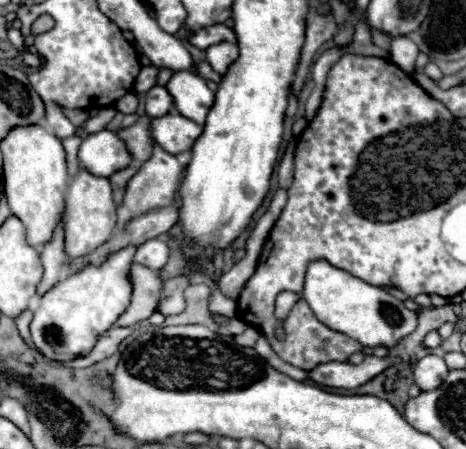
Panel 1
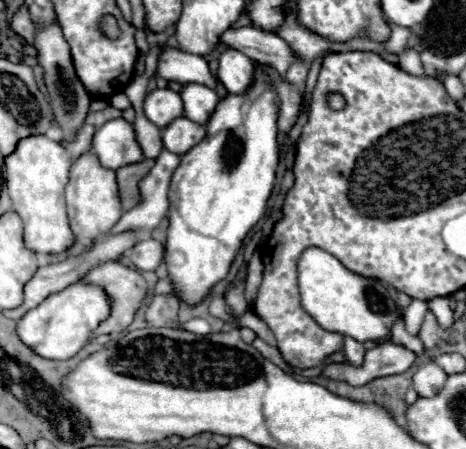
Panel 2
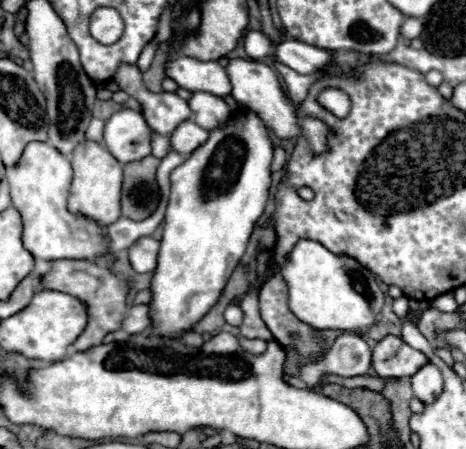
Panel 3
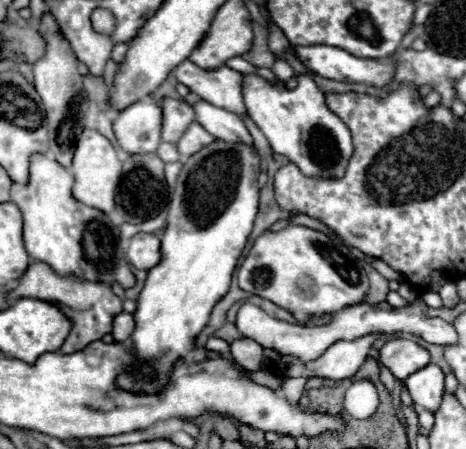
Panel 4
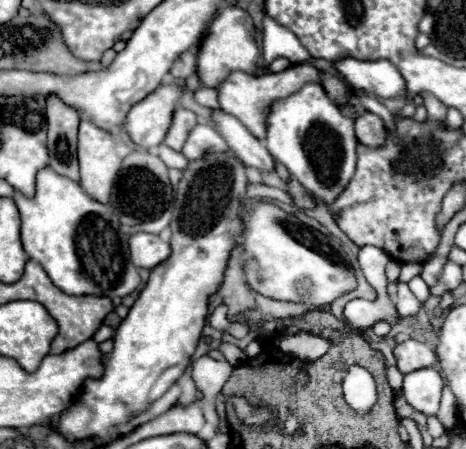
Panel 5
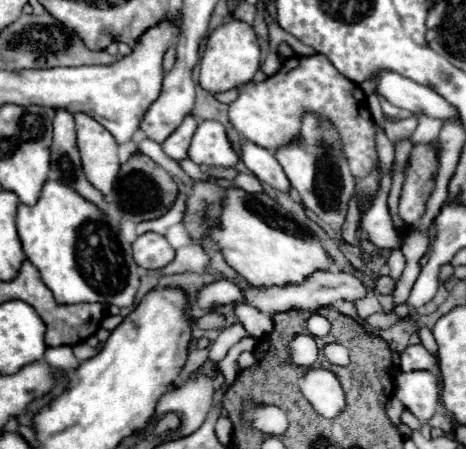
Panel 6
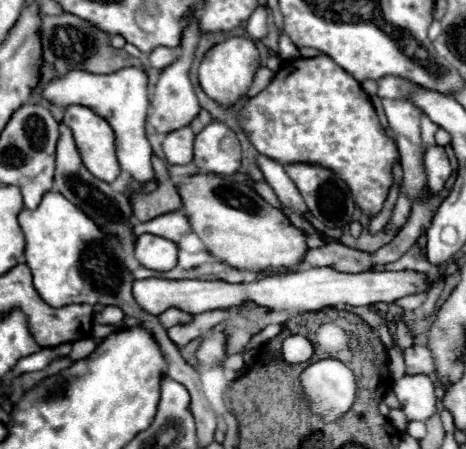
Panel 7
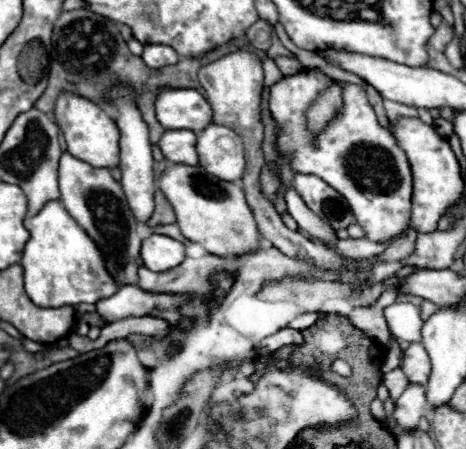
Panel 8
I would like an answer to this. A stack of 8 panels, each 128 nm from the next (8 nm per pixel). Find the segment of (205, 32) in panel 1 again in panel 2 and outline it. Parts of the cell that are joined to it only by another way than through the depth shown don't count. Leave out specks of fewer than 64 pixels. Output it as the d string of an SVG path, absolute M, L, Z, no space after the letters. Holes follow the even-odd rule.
M256 26L230 28L228 32L224 32L224 36L220 36L220 40L240 50L254 62L276 68L282 76L286 74L288 66L296 60L296 54L286 40L282 40L276 32L266 32Z

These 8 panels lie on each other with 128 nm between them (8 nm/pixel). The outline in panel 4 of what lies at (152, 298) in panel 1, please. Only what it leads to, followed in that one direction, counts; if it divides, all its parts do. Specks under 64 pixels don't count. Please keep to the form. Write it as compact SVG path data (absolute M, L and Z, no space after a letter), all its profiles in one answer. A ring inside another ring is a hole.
M32 262L24 272L24 276L18 280L16 288L10 290L10 300L18 298L36 298L52 302L66 314L66 318L72 322L72 330L60 348L62 354L78 352L86 348L90 342L100 340L104 334L112 330L114 316L122 312L122 300L110 290L108 284L88 284L88 280L72 280L72 276L70 278L56 276L56 272L52 272L52 268L48 268L48 264L44 262Z

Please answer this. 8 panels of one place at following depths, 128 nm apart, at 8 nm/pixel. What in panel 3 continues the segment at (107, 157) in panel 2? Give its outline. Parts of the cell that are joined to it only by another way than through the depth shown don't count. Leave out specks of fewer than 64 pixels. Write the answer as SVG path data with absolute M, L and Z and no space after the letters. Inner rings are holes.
M132 108L118 110L104 128L104 144L122 164L142 160L152 152L152 128L142 112Z

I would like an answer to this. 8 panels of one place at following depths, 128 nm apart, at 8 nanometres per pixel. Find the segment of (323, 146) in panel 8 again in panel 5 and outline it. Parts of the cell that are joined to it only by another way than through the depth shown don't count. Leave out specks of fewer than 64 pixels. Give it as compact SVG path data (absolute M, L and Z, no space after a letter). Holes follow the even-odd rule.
M292 64L290 68L286 68L284 72L278 74L262 74L262 76L248 76L244 72L232 72L232 76L228 76L220 86L218 86L218 100L220 100L220 108L232 116L236 116L250 132L252 136L256 136L258 140L266 138L266 118L268 118L268 110L276 100L284 100L292 94L296 94L302 86L316 82L322 84L322 76L320 70L314 64Z

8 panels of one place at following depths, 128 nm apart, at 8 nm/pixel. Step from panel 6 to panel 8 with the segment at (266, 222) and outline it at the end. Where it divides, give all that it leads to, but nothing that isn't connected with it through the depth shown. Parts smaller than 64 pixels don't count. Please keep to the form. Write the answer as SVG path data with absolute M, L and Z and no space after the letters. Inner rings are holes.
M168 164L158 178L158 188L174 208L176 224L180 226L182 234L188 240L202 244L210 254L222 258L240 256L256 248L260 232L242 188L234 182L216 180L216 176L208 176L208 172L204 172L200 166Z

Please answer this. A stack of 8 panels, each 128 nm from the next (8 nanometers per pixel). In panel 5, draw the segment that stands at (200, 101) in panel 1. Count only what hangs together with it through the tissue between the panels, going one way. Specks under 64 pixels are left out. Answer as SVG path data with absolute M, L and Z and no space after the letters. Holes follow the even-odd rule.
M216 110L214 122L218 132L226 138L230 152L242 160L244 166L252 166L260 172L272 172L274 170L274 158L266 150L266 144L254 138L244 124L240 124L234 116Z

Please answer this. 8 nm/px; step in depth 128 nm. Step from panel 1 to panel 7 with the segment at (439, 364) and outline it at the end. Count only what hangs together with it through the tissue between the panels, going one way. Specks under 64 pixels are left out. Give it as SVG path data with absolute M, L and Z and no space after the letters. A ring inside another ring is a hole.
M402 376L392 388L408 420L428 420L436 412L434 384L428 376Z

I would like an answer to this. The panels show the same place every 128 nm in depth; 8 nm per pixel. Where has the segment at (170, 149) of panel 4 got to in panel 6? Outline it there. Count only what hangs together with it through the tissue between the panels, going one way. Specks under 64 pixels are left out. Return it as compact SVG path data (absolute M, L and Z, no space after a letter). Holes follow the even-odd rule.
M184 160L184 162L180 162L180 166L192 180L210 180L210 176L206 176L206 172L202 172L200 166L194 164L192 160Z

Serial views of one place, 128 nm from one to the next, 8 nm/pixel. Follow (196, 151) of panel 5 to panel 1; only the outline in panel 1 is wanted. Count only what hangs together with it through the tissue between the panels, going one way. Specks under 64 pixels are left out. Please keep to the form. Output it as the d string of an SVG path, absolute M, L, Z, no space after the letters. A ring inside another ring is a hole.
M172 110L168 116L152 120L152 136L168 154L188 152L202 130L204 128L200 124L188 120L176 110Z

